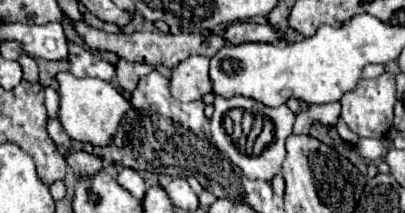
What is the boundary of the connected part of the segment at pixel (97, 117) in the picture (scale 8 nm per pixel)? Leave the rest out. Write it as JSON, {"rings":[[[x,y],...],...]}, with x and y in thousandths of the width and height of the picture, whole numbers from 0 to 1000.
{"rings":[[[143,343],[148,390],[148,577],[158,615],[188,662],[217,662],[227,681],[262,681],[281,634],[301,540],[316,521],[321,484],[262,380],[252,371],[188,371],[173,343]]]}

